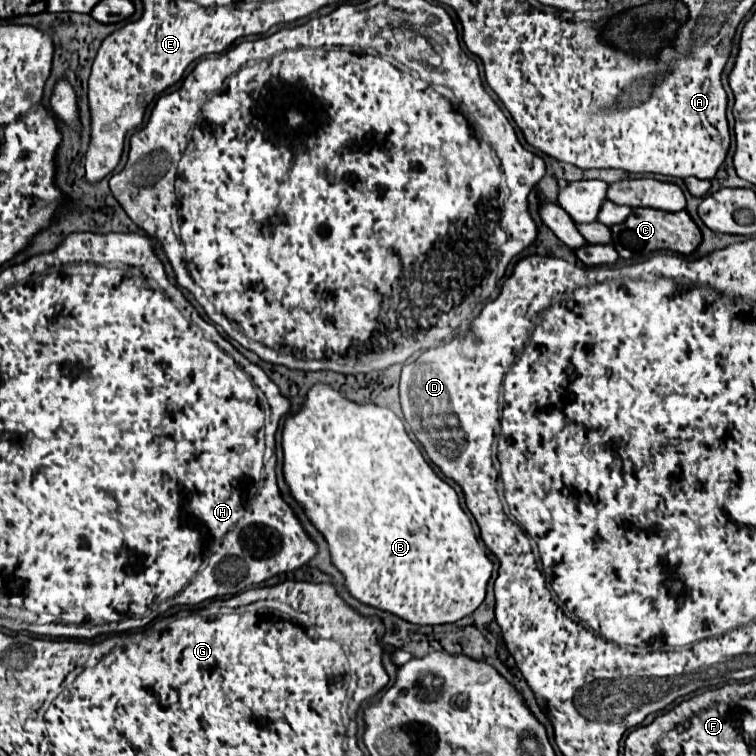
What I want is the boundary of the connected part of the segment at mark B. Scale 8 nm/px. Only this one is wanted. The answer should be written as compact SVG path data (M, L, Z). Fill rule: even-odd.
M314 384L302 408L284 422L284 480L292 498L326 538L330 562L342 572L344 588L352 598L410 624L456 622L484 602L494 564L476 538L470 516L460 508L456 490L424 460L406 434L412 428L404 419L376 404L356 404L330 384Z

